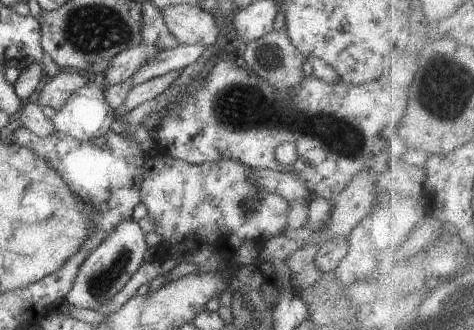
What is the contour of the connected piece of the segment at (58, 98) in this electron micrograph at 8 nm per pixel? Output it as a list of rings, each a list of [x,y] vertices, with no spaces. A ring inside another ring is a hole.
[[[63,71],[41,88],[37,104],[41,107],[48,105],[59,111],[78,88],[88,84],[90,78],[87,74]]]

